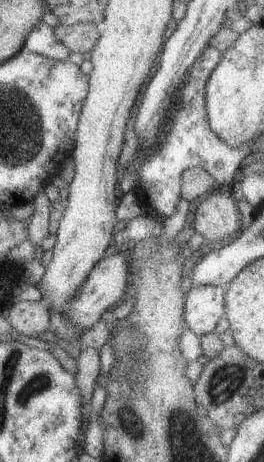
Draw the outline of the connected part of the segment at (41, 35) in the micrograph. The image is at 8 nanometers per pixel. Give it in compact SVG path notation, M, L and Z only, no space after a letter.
M43 22L35 23L24 41L24 49L53 60L68 60L70 52L57 39L53 30Z

